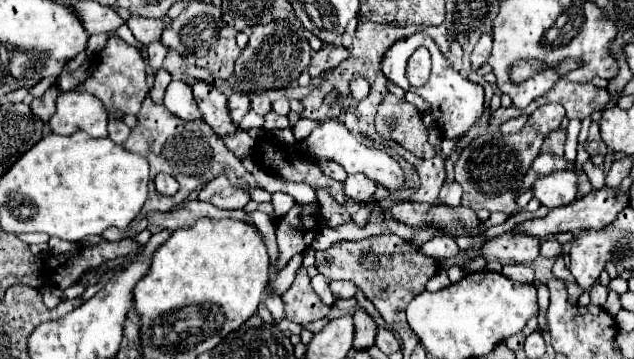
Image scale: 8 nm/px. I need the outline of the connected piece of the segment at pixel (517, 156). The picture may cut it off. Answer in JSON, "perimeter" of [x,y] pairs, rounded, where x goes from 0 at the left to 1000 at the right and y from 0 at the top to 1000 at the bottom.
{"perimeter":[[[866,287],[847,298],[834,320],[831,343],[819,370],[793,376],[787,354],[774,354],[765,376],[746,387],[718,448],[718,504],[730,521],[727,571],[743,577],[746,588],[756,588],[762,577],[768,588],[790,588],[800,599],[819,593],[815,577],[819,515],[825,510],[825,493],[831,487],[841,443],[850,432],[856,382],[866,376],[872,359],[882,359],[888,326],[891,326],[888,292]]]}

